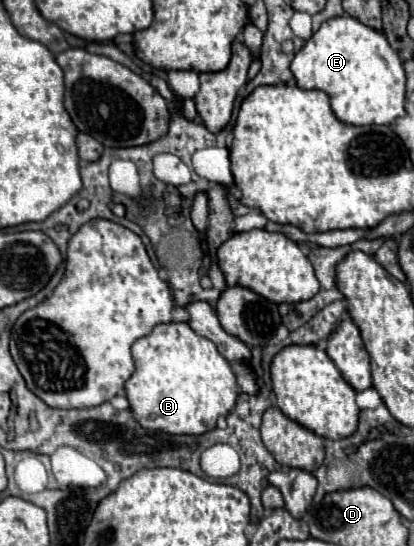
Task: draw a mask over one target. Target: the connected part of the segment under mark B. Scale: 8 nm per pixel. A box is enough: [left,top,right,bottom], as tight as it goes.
[124,323,240,435]

